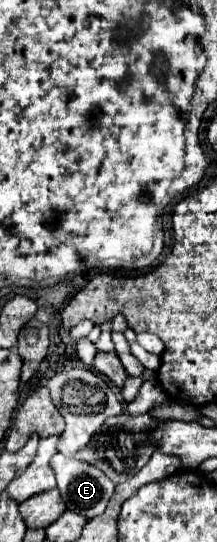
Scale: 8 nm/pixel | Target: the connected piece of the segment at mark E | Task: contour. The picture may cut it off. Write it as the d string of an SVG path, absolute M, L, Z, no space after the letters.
M63 454L51 458L51 470L57 476L57 488L69 510L85 518L105 512L115 484L101 470Z

